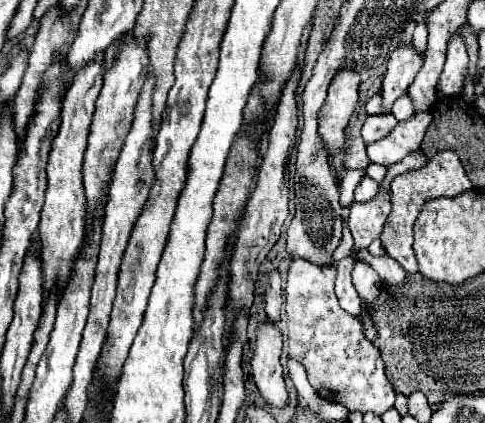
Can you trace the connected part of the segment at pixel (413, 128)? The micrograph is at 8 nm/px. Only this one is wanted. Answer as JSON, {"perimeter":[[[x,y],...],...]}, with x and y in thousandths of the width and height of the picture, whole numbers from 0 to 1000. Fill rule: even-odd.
{"perimeter":[[[885,262],[862,265],[854,279],[829,284],[816,293],[808,317],[800,317],[784,336],[767,336],[759,345],[759,374],[763,383],[779,383],[792,392],[808,392],[825,383],[833,369],[866,350],[866,336],[874,326],[874,312],[882,303],[882,288],[891,286]]]}

